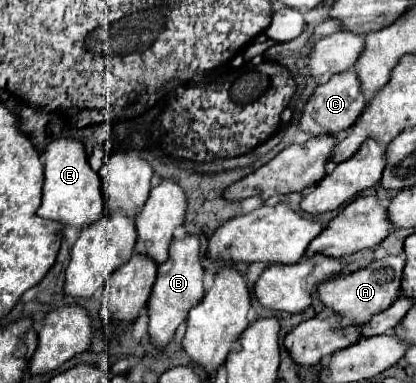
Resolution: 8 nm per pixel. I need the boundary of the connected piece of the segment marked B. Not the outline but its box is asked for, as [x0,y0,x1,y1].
[149,234,205,346]

